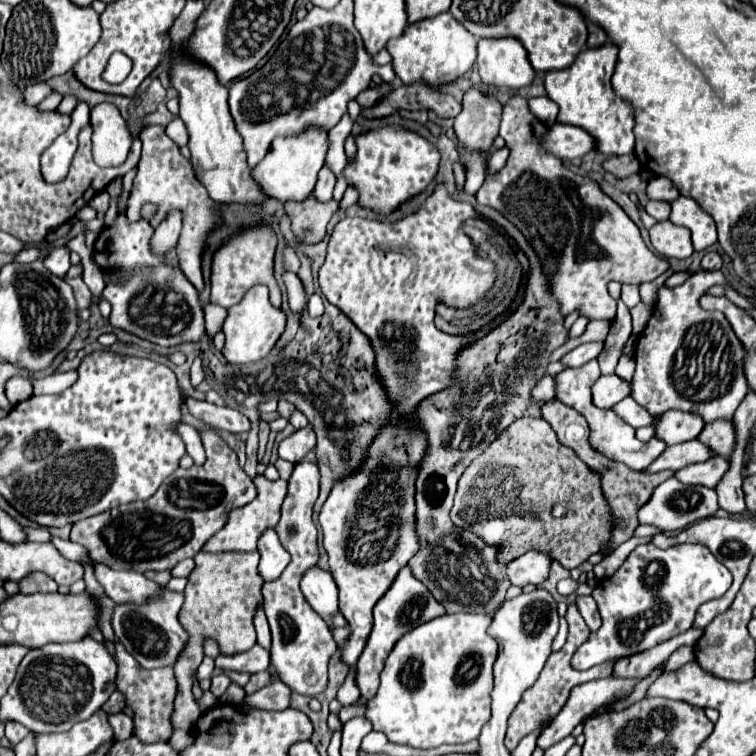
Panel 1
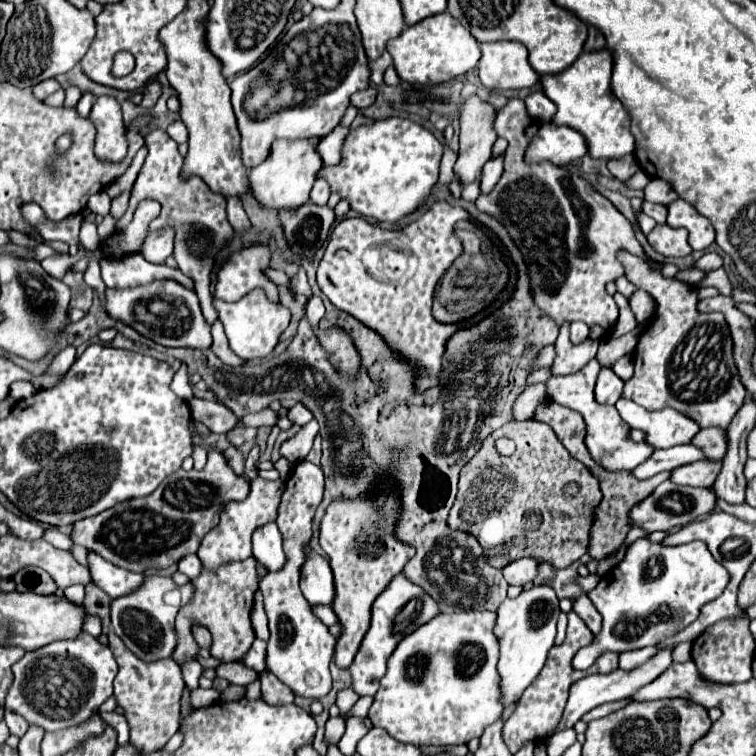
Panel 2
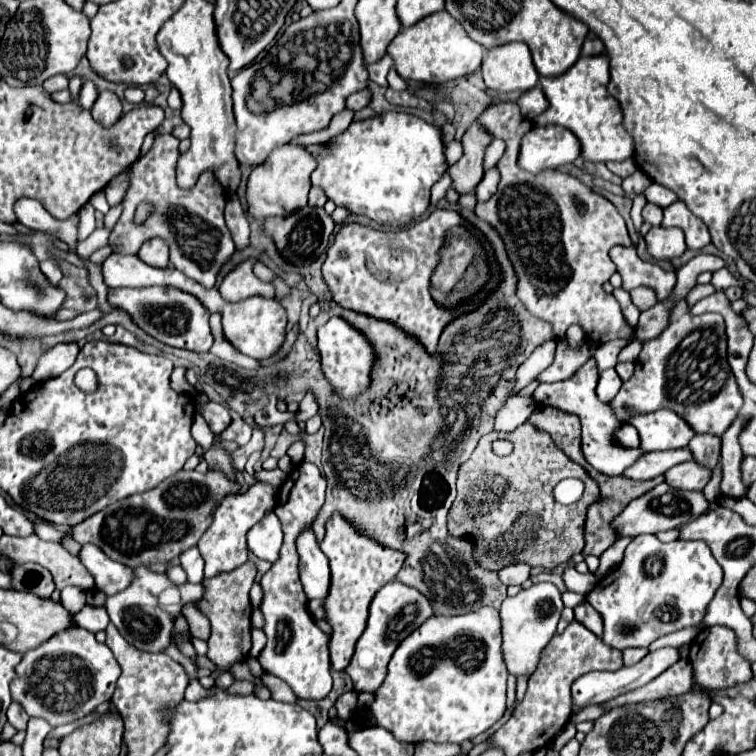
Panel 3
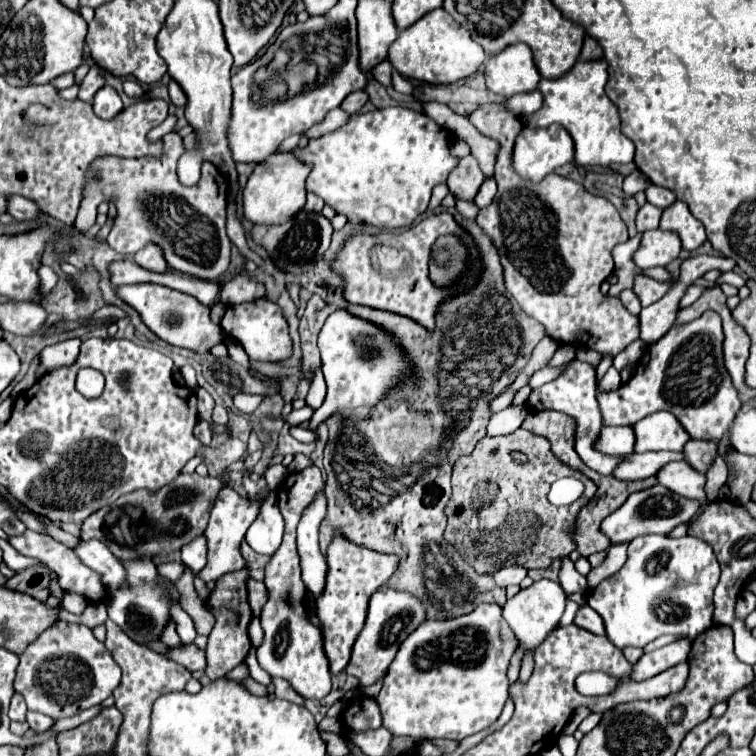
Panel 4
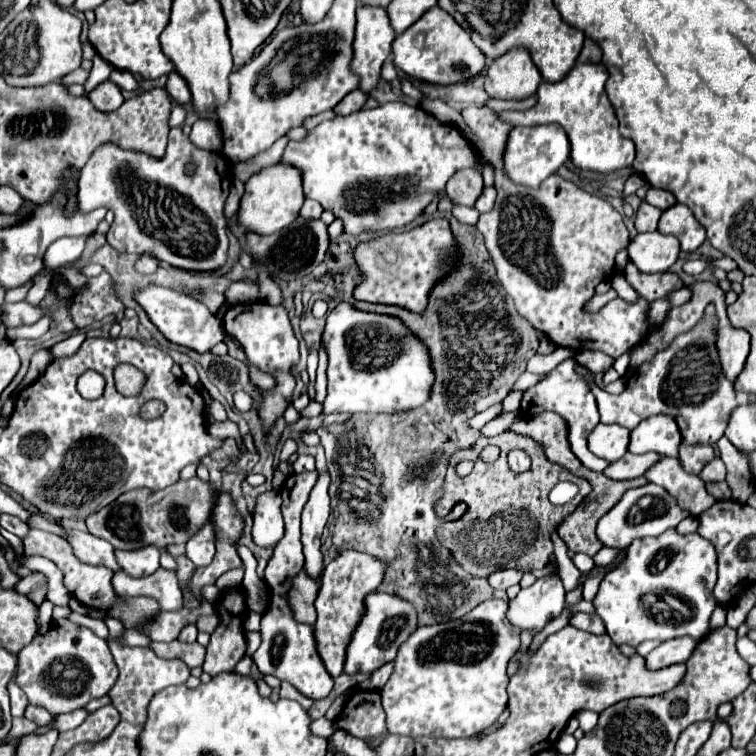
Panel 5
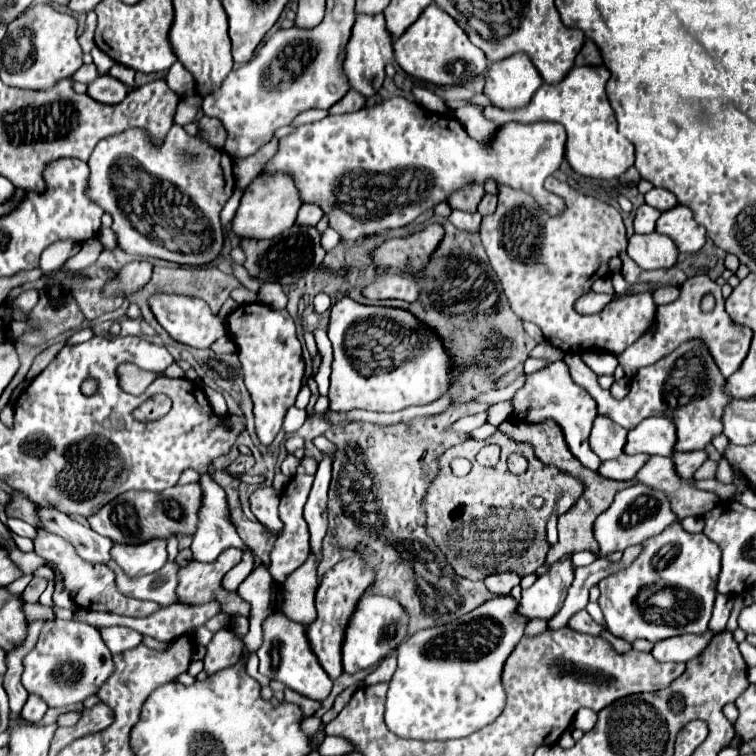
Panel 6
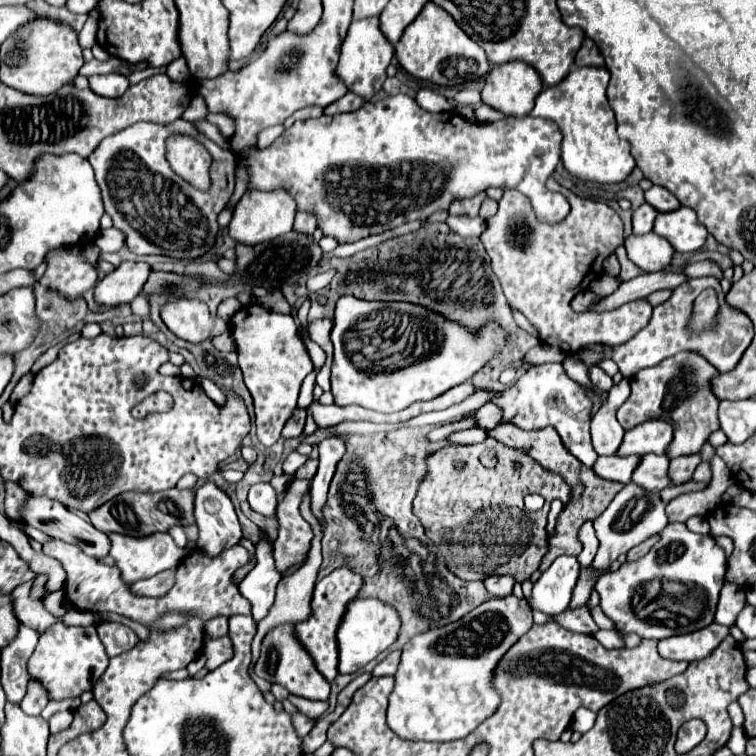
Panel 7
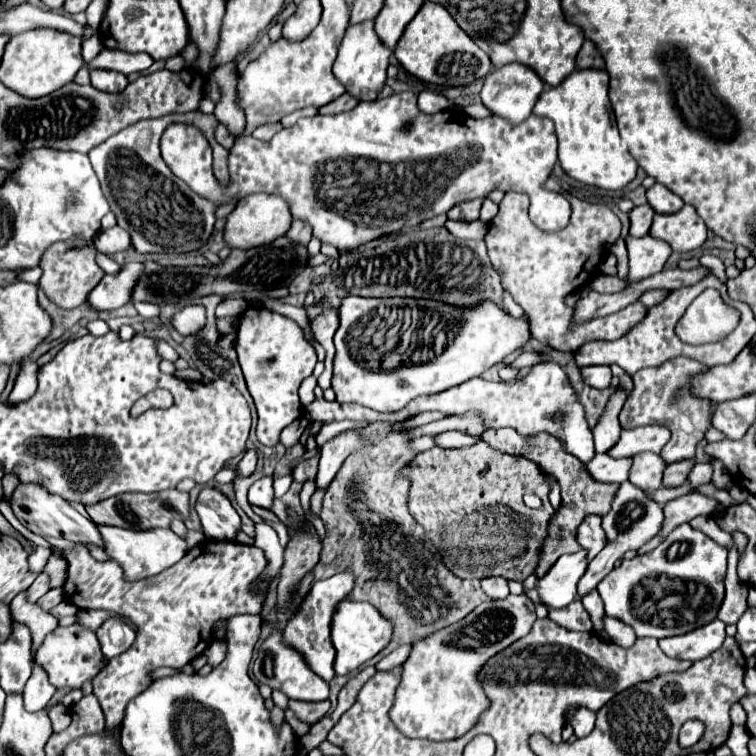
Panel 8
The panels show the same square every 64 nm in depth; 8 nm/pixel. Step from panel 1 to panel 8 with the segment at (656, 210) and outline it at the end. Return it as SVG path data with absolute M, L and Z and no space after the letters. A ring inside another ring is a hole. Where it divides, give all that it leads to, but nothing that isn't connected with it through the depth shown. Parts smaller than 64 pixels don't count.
M648 204L636 206L630 212L630 234L632 236L644 236L644 234L648 234L648 230L652 226L652 218L654 218L652 206L648 206Z

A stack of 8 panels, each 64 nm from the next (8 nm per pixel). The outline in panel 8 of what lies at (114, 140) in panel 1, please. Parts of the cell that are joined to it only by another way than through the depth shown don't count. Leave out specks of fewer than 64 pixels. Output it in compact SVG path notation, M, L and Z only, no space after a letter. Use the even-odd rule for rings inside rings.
M96 70L96 72L90 72L90 80L92 80L92 86L102 92L122 92L128 86L128 78L120 72Z

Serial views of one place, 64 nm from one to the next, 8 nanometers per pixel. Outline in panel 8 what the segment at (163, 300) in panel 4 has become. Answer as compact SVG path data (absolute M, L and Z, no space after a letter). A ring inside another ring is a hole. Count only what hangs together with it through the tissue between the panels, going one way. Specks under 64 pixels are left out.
M190 304L172 316L172 326L182 336L198 334L206 324L206 310L202 304Z

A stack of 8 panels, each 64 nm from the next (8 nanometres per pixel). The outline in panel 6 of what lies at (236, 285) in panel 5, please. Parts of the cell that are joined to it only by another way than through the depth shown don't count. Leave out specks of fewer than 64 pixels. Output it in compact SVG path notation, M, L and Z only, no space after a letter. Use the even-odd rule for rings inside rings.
M234 288L232 292L230 292L230 298L234 300L234 302L238 302L238 304L250 304L250 302L256 302L256 292L250 292L250 290L246 290L246 288Z

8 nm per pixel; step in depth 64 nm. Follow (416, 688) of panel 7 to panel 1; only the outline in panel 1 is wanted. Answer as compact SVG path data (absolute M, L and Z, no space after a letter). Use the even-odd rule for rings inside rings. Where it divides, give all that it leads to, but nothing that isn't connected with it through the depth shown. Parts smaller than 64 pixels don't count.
M444 614L404 634L388 654L376 696L366 702L364 716L372 722L372 728L384 732L394 744L422 750L476 740L490 716L490 692L494 684L492 664L498 652L496 640L486 632L490 622L490 616L484 614Z

